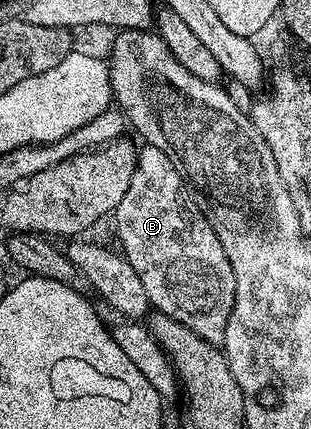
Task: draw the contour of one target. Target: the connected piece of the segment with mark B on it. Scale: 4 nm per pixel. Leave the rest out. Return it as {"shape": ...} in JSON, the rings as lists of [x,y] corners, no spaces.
{"shape":[[[141,145],[136,152],[134,176],[130,176],[126,196],[122,196],[114,211],[116,234],[120,237],[119,249],[130,268],[134,268],[138,274],[138,280],[142,280],[142,288],[146,288],[149,303],[159,313],[178,320],[178,324],[184,324],[202,340],[220,344],[226,336],[226,320],[230,320],[230,312],[234,308],[234,272],[207,217],[200,215],[199,218],[188,207],[188,202],[184,199],[184,186],[186,187],[185,179],[170,156],[162,152],[162,148]]]}

